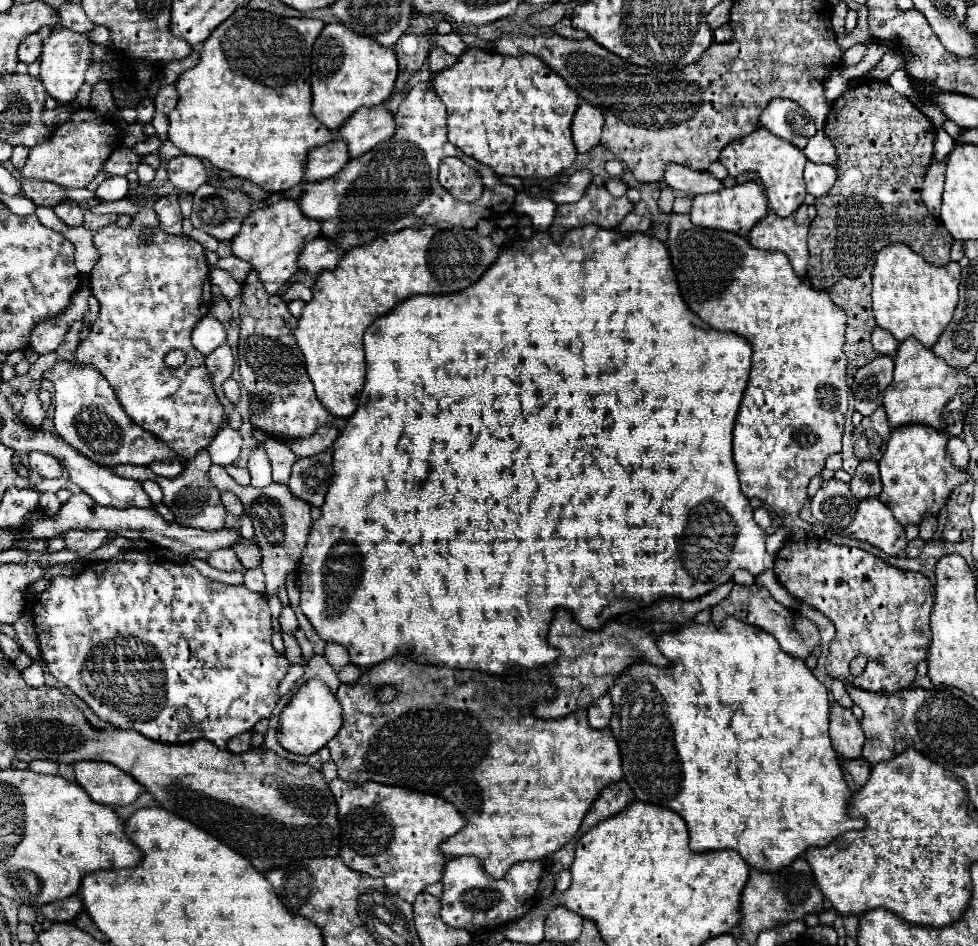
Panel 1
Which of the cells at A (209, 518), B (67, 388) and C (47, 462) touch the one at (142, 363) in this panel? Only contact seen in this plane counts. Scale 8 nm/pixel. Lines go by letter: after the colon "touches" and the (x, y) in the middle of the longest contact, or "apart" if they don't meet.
A: touches (195, 454)
B: touches (123, 406)
C: apart

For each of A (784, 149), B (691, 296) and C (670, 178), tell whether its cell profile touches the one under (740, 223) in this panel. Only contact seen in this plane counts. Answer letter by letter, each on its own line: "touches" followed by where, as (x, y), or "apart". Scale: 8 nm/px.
A: touches (768, 201)
B: touches (714, 229)
C: touches (708, 192)

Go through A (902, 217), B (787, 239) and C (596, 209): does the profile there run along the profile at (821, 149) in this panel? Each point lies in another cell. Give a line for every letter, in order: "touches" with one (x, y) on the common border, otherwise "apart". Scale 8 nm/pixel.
A: touches (833, 145)
B: apart
C: apart

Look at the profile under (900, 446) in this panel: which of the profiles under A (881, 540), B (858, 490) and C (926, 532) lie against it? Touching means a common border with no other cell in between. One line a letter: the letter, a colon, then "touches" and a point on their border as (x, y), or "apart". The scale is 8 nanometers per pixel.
A: touches (891, 512)
B: touches (879, 477)
C: touches (926, 515)

